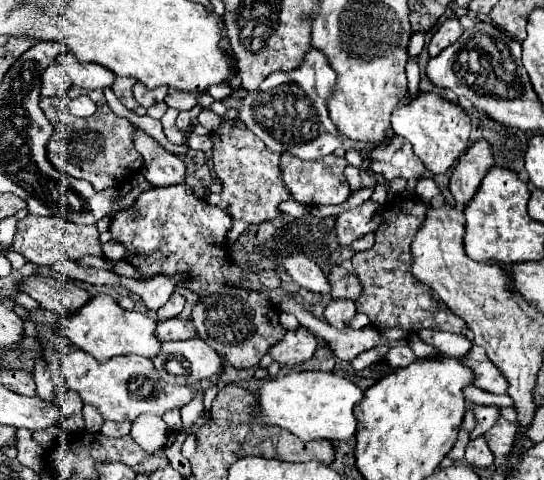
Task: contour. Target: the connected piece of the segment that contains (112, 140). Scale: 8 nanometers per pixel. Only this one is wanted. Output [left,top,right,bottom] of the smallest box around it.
[40,86,144,190]

